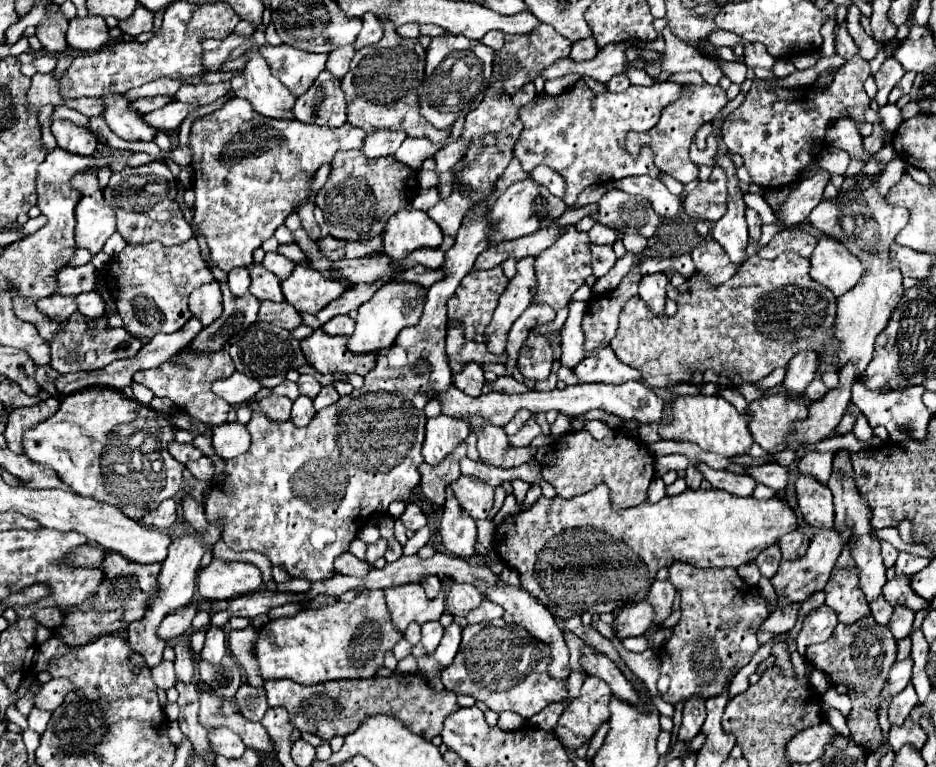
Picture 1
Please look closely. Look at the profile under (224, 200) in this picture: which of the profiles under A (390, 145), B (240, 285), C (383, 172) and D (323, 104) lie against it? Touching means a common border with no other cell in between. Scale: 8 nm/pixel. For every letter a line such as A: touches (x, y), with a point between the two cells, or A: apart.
A: touches (363, 141)
B: touches (237, 267)
C: touches (344, 150)
D: touches (319, 125)

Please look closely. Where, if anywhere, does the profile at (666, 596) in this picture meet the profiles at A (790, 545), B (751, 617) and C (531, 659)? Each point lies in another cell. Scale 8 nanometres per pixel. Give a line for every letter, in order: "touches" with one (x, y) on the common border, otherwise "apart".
A: apart
B: touches (672, 583)
C: apart

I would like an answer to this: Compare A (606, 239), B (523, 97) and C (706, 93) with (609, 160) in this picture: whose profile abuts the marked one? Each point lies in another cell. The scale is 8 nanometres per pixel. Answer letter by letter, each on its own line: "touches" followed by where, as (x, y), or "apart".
A: apart
B: touches (528, 102)
C: touches (650, 128)

